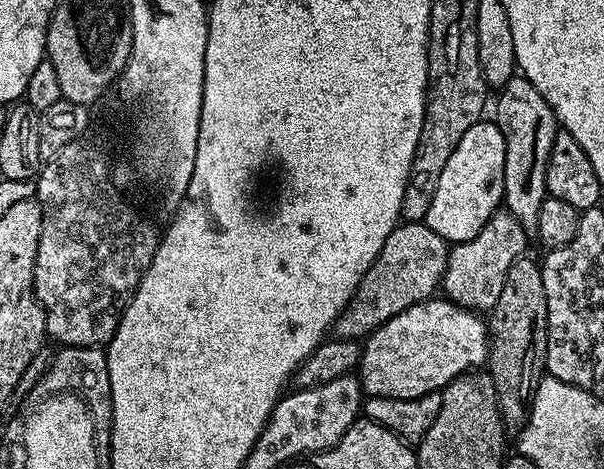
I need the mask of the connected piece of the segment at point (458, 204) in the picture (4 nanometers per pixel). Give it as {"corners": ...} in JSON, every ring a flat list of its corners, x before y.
{"corners":[[492,120,474,123,466,136,458,140,458,148,454,148,446,168,442,168,442,177,438,179,438,188,434,191,434,200,424,223,450,244,474,240,490,216,501,209,505,168,506,144,500,127]]}

